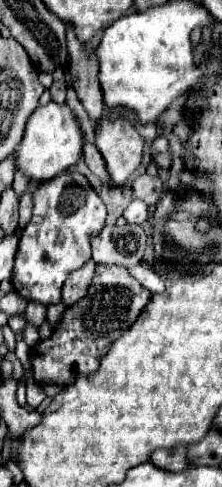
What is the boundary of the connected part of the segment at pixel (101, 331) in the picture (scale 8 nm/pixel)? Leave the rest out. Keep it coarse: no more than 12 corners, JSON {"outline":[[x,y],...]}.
{"outline":[[126,268],[88,294],[30,350],[38,384],[68,386],[150,300]]}

